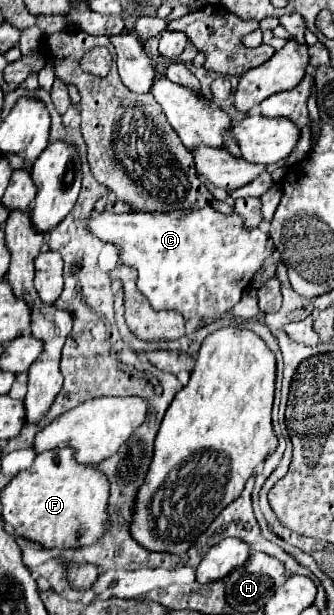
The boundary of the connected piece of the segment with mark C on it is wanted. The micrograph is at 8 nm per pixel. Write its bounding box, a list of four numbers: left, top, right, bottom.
[86,207,272,321]

